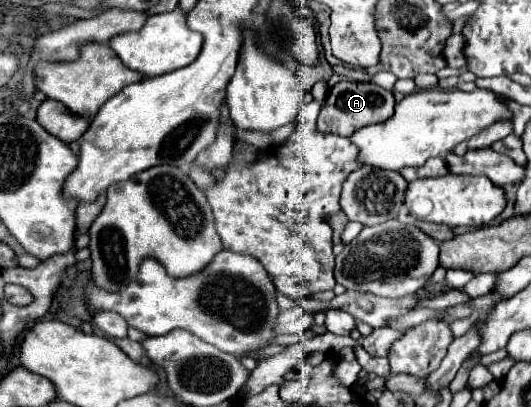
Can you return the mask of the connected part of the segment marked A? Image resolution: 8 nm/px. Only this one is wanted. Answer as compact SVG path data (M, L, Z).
M338 81L326 95L324 105L320 109L316 127L320 133L336 133L336 135L352 135L356 129L372 123L382 123L394 113L394 95L372 83L356 83L356 81Z

